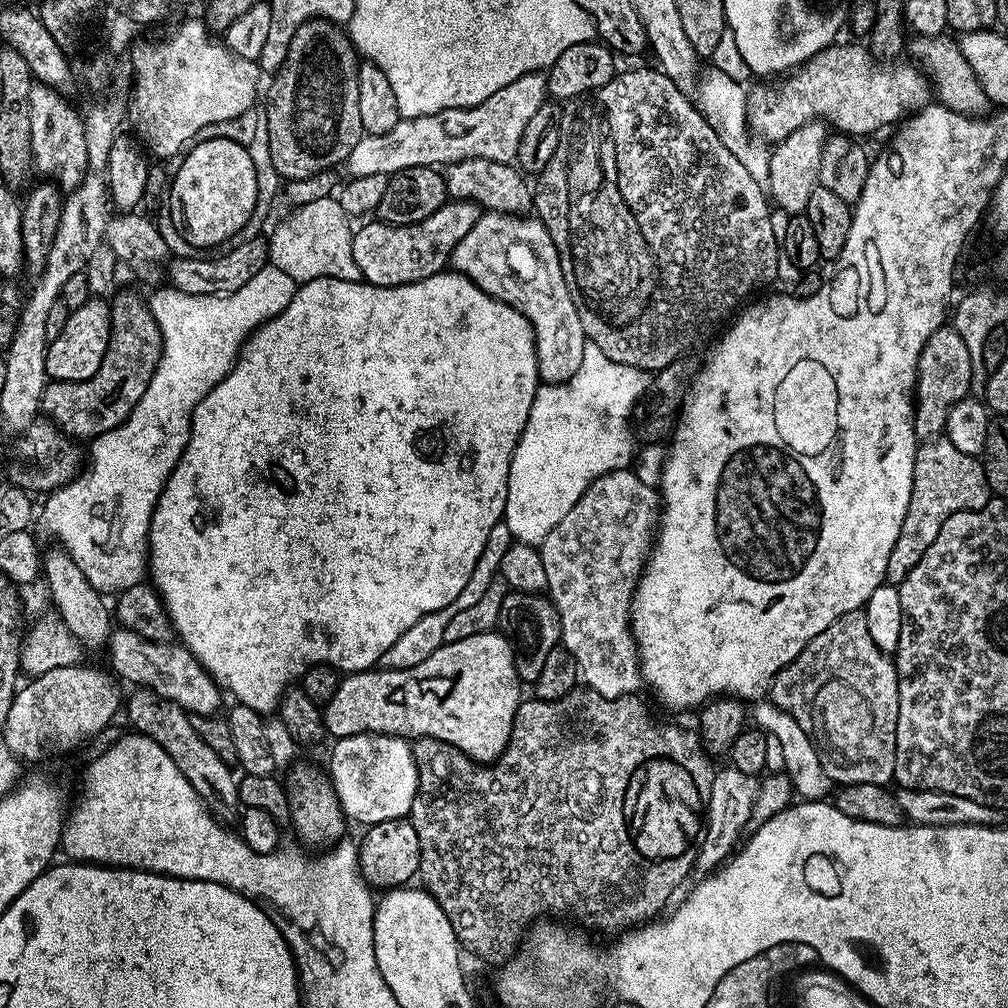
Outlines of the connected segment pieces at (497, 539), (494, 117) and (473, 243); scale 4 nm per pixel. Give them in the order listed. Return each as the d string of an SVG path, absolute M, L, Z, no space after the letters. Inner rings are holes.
M502 522L493 526L486 538L486 546L474 566L474 574L470 574L470 582L466 582L462 594L458 594L458 598L454 598L454 602L450 602L450 606L446 606L442 610L434 610L434 614L426 614L422 618L418 618L418 622L414 622L414 626L410 626L410 630L406 630L406 634L402 634L402 638L398 638L398 642L394 642L394 646L390 646L390 650L386 650L386 654L382 654L379 667L402 670L410 666L418 666L418 662L426 662L426 658L430 658L430 654L434 654L434 650L438 650L445 644L446 626L451 620L460 611L474 606L474 602L478 602L478 598L482 598L482 594L486 594L486 586L490 586L490 582L497 579L502 554L506 554L506 550L512 543L514 541L510 534L510 526L506 526Z
M537 70L510 82L510 86L502 86L498 94L490 94L486 102L482 102L473 108L451 108L442 110L438 114L426 114L425 116L413 116L401 118L386 134L365 134L360 137L358 146L350 150L346 161L347 175L349 177L365 176L366 174L382 174L389 177L395 172L401 172L414 166L426 166L434 168L457 164L470 158L486 158L490 162L502 162L512 164L518 154L518 146L522 142L522 134L530 123L530 118L538 114L548 96L548 77L543 71Z
M481 211L473 229L462 238L462 242L458 242L458 246L454 246L450 268L473 280L494 299L514 306L514 310L530 321L536 335L538 368L543 383L561 384L574 378L578 366L582 366L586 343L582 318L578 318L577 301L564 281L556 243L540 219L528 214ZM519 244L524 244L528 252L536 252L536 273L533 276L519 276L512 265L512 251Z

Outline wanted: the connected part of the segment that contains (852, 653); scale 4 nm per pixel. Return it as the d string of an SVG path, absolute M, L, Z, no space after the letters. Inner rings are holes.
M863 611L851 612L842 618L838 618L830 626L826 626L826 630L822 630L822 634L818 634L818 638L814 638L805 644L803 650L798 654L798 658L791 660L786 667L774 678L770 689L771 703L776 704L786 714L790 714L794 718L794 722L798 722L798 726L802 726L802 730L806 730L808 739L816 748L818 758L822 762L822 770L826 770L828 777L837 785L861 784L862 782L870 782L871 784L891 785L894 780L894 766L896 765L896 727L898 726L898 706L900 705L900 695L898 694L899 678L896 676L896 665L893 657L881 650L874 642L874 638L870 636L870 626L866 622Z

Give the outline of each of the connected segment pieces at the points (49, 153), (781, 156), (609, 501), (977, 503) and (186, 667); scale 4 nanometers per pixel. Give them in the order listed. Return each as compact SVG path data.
M34 86L30 90L30 136L32 138L32 163L35 171L40 172L41 177L47 178L49 181L55 182L64 190L75 190L81 182L84 181L84 173L88 171L88 155L86 154L86 134L84 133L84 116L76 113L76 108L67 100L65 93L58 88L49 88L47 86Z
M811 120L809 124L798 126L794 134L790 134L773 147L776 149L773 150L772 157L768 160L766 188L770 193L771 203L777 209L780 207L784 214L807 213L810 194L814 194L814 190L820 183L822 150L829 135L830 128L827 123Z
M619 468L592 482L582 498L574 502L570 514L566 514L566 518L562 518L538 546L546 570L546 592L558 610L560 644L574 658L583 683L606 697L630 696L642 688L640 651L636 649L631 630L632 599L652 551L661 511L659 491L642 482L635 471Z
M946 438L921 443L916 449L910 506L906 510L898 542L894 542L894 550L890 550L890 562L886 566L887 583L898 586L908 577L910 570L918 566L922 554L926 554L926 550L930 550L930 546L938 538L946 518L950 518L955 512L975 512L977 508L986 506L989 499L988 479L983 463L977 457L962 454L962 450L958 450L958 446L954 446Z
M124 626L122 630L113 631L110 637L110 645L112 644L112 660L116 663L116 668L132 683L132 686L141 688L150 688L162 694L162 698L170 698L170 702L174 702L178 706L182 706L182 710L192 716L215 716L225 707L225 693L210 673L205 670L198 662L198 658L194 658L194 654L189 648L184 647L179 642L154 642L153 640L144 640L138 634L134 634L132 629Z

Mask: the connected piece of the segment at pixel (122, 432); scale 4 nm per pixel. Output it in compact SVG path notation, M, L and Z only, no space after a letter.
M265 266L262 270L258 270L258 274L254 274L254 278L250 278L250 282L246 282L246 286L242 286L236 292L227 294L217 294L215 296L203 296L202 294L186 294L180 292L177 288L165 286L157 290L153 296L147 297L148 308L154 314L154 318L160 327L162 334L162 342L164 349L160 355L158 366L154 370L154 374L150 378L150 386L146 386L146 394L142 394L142 398L138 402L138 406L134 406L134 410L130 415L123 420L114 430L110 430L106 434L97 436L91 441L92 461L87 461L86 471L83 474L77 475L76 479L70 484L64 484L61 488L55 489L47 493L44 504L44 524L61 540L63 551L69 552L74 558L74 562L78 562L78 570L82 570L82 574L86 574L86 578L98 589L101 593L119 594L125 592L130 586L141 583L145 579L146 573L150 568L148 559L148 531L150 530L150 522L152 515L156 509L158 498L162 494L162 490L166 486L166 482L170 478L170 474L174 470L174 466L182 458L182 454L188 445L190 438L190 430L192 429L192 415L198 406L198 402L210 391L214 386L218 386L218 382L222 382L222 378L226 378L226 374L232 372L232 367L236 364L236 360L240 357L240 349L248 341L248 337L252 335L256 329L260 328L270 318L274 318L282 310L286 310L286 306L290 306L290 298L294 298L298 284L287 277L280 270Z

